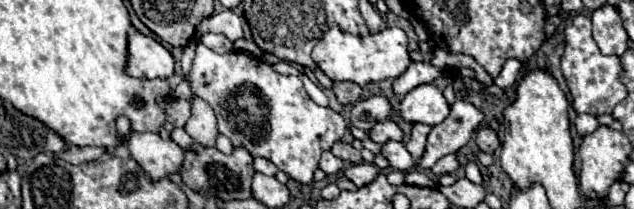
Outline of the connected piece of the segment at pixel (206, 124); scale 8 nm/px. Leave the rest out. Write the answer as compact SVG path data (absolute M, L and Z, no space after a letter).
M192 94L192 114L184 126L184 130L198 140L198 144L206 144L206 146L214 146L214 138L218 134L216 128L216 114L210 108L210 104L202 98L198 98L196 94Z

